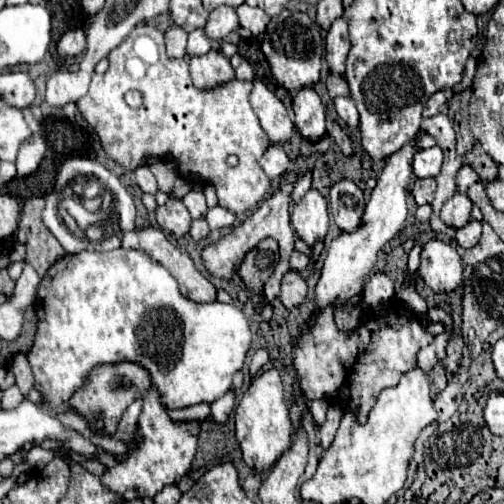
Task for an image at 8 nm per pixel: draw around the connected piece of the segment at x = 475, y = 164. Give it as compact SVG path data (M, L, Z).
M475 143L475 147L465 155L465 163L471 165L475 169L475 173L481 177L481 181L485 181L485 183L499 179L497 163L483 151L483 147L479 143Z

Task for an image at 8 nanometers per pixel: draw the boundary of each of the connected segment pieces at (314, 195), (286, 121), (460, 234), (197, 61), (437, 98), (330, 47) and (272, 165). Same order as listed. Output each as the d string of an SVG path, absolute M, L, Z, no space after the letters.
M309 189L303 195L303 199L295 203L291 213L291 223L297 235L307 245L313 245L317 239L327 235L327 227L329 227L327 199L317 189Z
M255 81L255 87L251 91L251 105L259 117L259 123L271 143L287 143L293 137L295 125L287 115L285 105L261 83Z
M471 219L463 229L457 229L455 233L455 239L463 249L475 247L479 243L479 237L481 237L481 221L475 219Z
M217 45L201 57L191 57L189 67L191 67L193 83L199 89L209 89L215 87L217 83L225 83L235 77L235 69L231 67L229 59L221 53Z
M443 91L431 95L429 101L427 101L427 105L425 105L425 109L423 109L423 117L437 115L441 111L441 107L445 105L445 101L447 101L447 93L443 93Z
M339 17L331 25L331 29L327 33L327 39L325 39L325 47L327 47L325 61L331 69L331 73L345 75L345 63L347 63L347 53L351 49L351 43L349 43L347 21L343 17Z
M271 145L265 155L259 159L263 171L267 173L267 177L281 177L291 169L291 159L287 157L287 153L283 151L283 147L279 145Z

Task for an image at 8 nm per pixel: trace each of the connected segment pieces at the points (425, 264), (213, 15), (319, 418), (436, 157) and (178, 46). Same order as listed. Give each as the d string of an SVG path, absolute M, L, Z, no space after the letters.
M429 241L421 251L421 265L413 277L423 277L433 291L451 293L463 285L463 259L455 247Z
M221 5L209 13L205 31L207 31L207 37L211 37L213 41L221 41L225 35L235 31L237 27L239 27L237 9L229 5Z
M317 399L317 401L311 401L311 403L309 403L308 409L311 411L313 421L315 421L317 425L321 425L321 423L325 421L327 407L329 407L329 403L325 403L325 399Z
M439 147L423 149L415 155L413 173L417 177L437 177L441 165L443 165L443 151Z
M171 25L165 31L165 43L167 43L167 55L169 57L185 57L185 47L187 47L185 29L179 29L177 25Z

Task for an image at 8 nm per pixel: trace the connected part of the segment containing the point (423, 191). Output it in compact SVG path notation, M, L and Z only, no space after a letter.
M415 179L413 197L415 197L417 205L431 203L433 195L435 195L435 179Z

